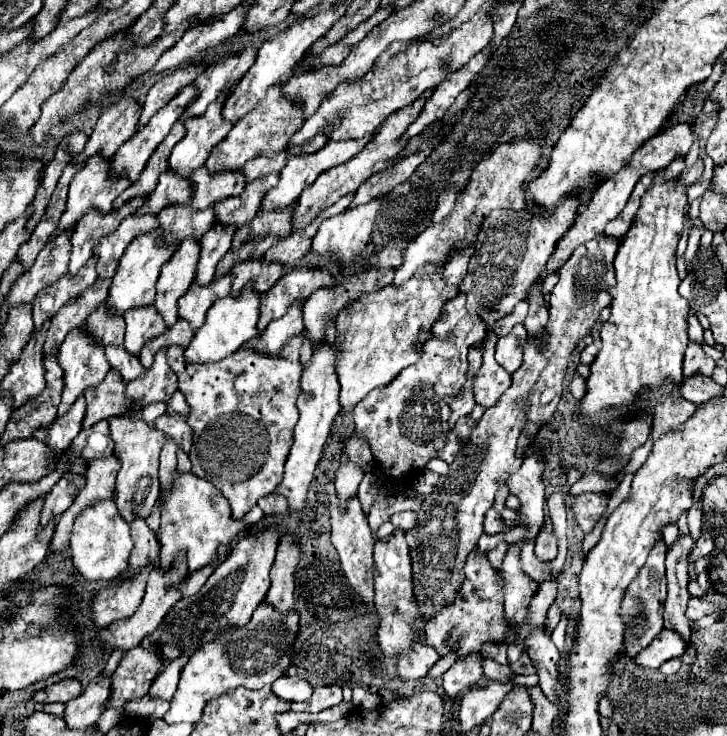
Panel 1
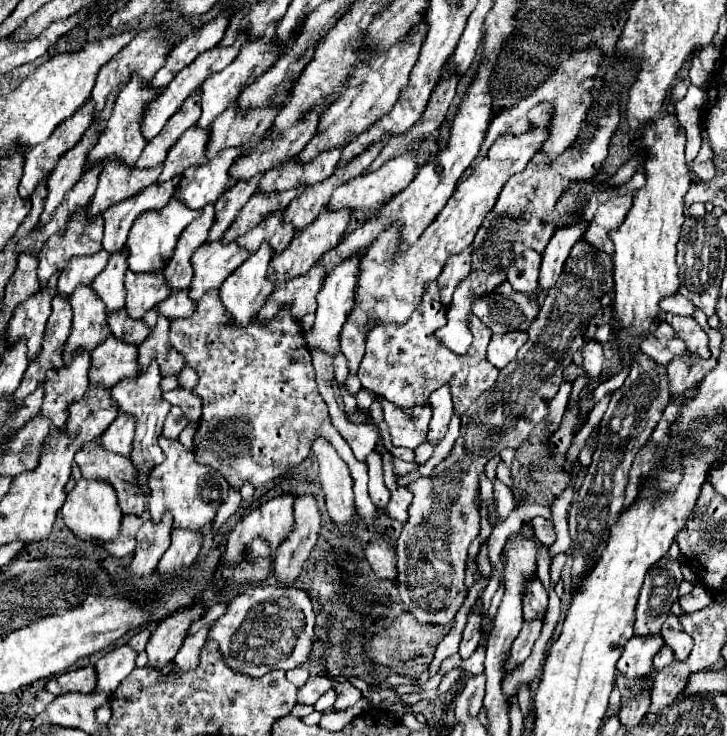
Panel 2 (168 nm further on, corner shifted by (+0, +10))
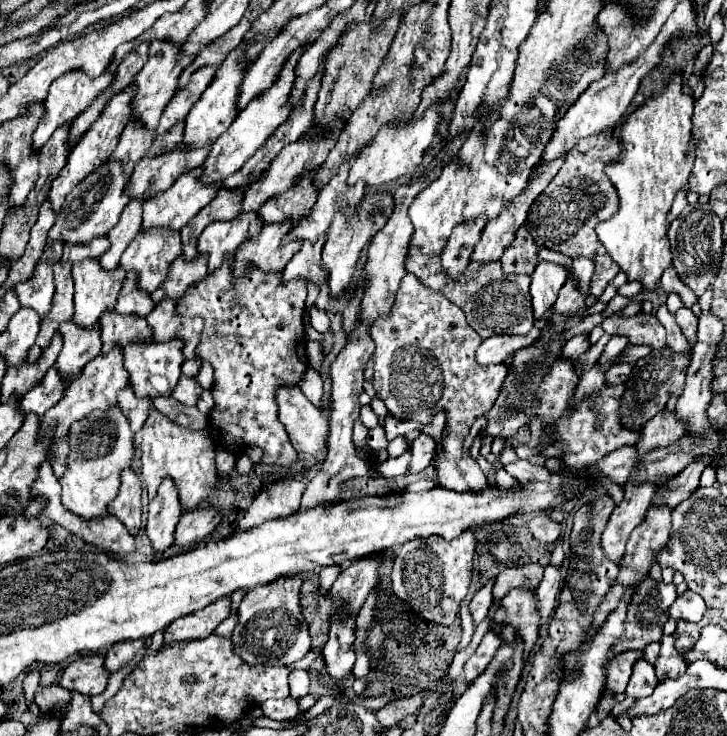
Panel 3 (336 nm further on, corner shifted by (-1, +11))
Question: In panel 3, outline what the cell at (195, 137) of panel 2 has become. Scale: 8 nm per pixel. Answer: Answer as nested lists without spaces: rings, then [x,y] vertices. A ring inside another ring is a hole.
[[[245,33],[241,45],[233,53],[229,53],[229,57],[221,63],[213,83],[207,87],[199,103],[185,117],[187,125],[185,125],[183,143],[187,147],[203,147],[203,145],[213,143],[237,117],[237,89],[241,87],[241,77],[245,75],[245,69],[237,69],[237,57],[241,57],[241,49],[245,49],[245,41],[249,41],[249,33]]]

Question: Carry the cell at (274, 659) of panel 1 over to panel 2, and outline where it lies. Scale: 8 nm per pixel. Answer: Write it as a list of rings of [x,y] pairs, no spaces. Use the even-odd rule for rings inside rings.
[[[264,584],[240,592],[228,604],[226,614],[210,626],[208,640],[218,642],[218,650],[232,670],[260,678],[272,670],[292,670],[308,660],[314,622],[316,614],[304,590],[288,584]]]

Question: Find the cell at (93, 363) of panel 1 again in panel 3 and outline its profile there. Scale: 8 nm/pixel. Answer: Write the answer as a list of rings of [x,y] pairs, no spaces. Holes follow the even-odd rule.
[[[99,259],[79,261],[73,265],[75,281],[75,323],[81,327],[93,327],[103,311],[115,309],[117,295],[125,281],[121,267],[101,269]]]

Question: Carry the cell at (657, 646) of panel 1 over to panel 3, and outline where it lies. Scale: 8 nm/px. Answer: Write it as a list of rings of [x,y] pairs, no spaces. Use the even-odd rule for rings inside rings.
[[[625,651],[609,661],[609,665],[607,665],[607,691],[611,691],[613,695],[625,693],[633,663],[639,657],[643,657],[641,651]]]

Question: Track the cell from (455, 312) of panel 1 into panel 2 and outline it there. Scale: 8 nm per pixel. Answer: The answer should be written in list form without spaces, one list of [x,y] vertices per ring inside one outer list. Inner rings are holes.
[[[466,248],[464,252],[448,258],[440,280],[438,280],[438,288],[440,288],[440,302],[448,308],[452,304],[452,294],[456,290],[456,286],[468,276],[470,270],[470,252],[472,248]]]

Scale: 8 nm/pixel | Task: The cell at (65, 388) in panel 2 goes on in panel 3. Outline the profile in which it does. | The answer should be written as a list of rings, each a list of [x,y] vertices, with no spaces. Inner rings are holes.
[[[63,321],[59,331],[63,333],[63,349],[55,367],[63,375],[65,383],[69,383],[77,379],[85,363],[101,353],[101,331],[99,325],[97,329],[77,329],[73,321]]]

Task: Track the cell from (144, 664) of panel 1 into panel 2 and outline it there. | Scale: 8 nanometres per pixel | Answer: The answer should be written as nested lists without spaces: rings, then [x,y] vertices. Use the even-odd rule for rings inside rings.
[[[196,604],[186,612],[180,614],[172,614],[164,620],[158,622],[156,630],[152,632],[148,644],[146,644],[146,654],[148,654],[148,664],[152,664],[156,670],[164,668],[166,664],[170,664],[176,656],[176,652],[180,650],[188,626],[198,620],[204,614],[204,606]]]

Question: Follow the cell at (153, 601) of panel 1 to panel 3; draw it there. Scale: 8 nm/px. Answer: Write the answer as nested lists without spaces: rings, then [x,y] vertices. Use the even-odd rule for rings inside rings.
[[[193,509],[183,513],[177,523],[175,543],[179,547],[189,547],[195,545],[195,541],[203,541],[221,523],[221,519],[221,513],[215,509]]]

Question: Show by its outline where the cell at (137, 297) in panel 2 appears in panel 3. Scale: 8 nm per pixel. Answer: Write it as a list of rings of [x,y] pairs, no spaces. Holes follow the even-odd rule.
[[[141,229],[139,235],[131,241],[129,249],[125,249],[121,257],[121,267],[125,271],[135,271],[139,277],[141,289],[153,293],[167,277],[167,269],[175,257],[181,255],[181,237],[179,233],[169,233],[169,229]]]

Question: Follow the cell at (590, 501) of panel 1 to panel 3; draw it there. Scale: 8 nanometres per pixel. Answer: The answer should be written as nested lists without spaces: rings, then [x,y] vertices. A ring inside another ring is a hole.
[[[521,459],[515,461],[515,463],[505,465],[505,471],[507,471],[511,477],[515,477],[519,483],[527,483],[527,481],[533,481],[533,479],[545,481],[545,479],[551,475],[547,467],[535,467],[535,465],[531,465],[529,461],[521,461]]]

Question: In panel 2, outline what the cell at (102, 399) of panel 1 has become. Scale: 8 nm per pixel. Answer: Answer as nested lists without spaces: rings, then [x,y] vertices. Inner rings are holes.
[[[108,336],[104,344],[100,344],[92,352],[92,364],[90,364],[90,390],[110,390],[116,386],[116,382],[124,378],[136,378],[138,366],[136,366],[138,348],[132,344],[124,344],[116,340],[114,336]]]

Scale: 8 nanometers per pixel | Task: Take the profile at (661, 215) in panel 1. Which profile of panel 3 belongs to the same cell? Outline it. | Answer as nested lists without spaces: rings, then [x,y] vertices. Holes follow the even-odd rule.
[[[681,71],[673,73],[661,93],[653,93],[621,125],[621,157],[605,165],[605,175],[617,189],[617,213],[599,223],[595,233],[613,261],[627,273],[627,279],[639,279],[645,289],[653,289],[667,265],[671,251],[667,239],[667,213],[675,193],[687,183],[693,167],[693,91],[683,81]]]

